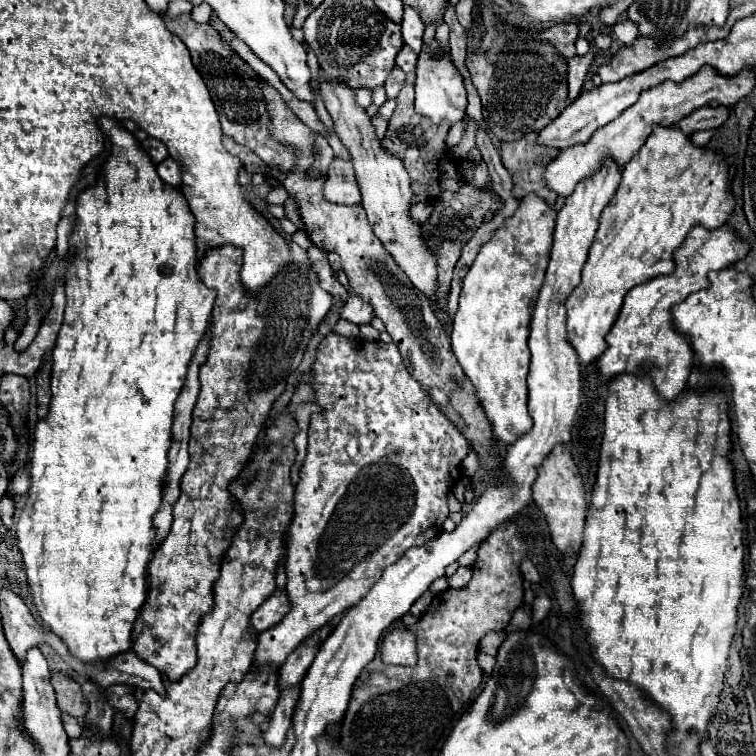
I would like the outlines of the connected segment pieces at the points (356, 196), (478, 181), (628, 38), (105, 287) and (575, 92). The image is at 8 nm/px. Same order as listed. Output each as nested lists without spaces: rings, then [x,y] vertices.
[[[343,165],[343,175],[329,173],[325,177],[323,197],[329,203],[339,203],[339,205],[353,205],[353,203],[361,201],[361,193],[359,193],[351,165],[349,165],[349,173],[347,173],[347,167]]]
[[[481,161],[481,163],[477,163],[477,169],[475,169],[475,175],[473,175],[473,181],[471,181],[471,183],[473,183],[475,187],[485,187],[487,181],[489,181],[487,165]]]
[[[633,21],[615,23],[615,25],[613,25],[613,33],[615,33],[615,37],[617,37],[623,45],[631,45],[631,43],[637,39],[637,35],[639,35],[637,25],[635,25]]]
[[[101,117],[99,127],[109,135],[113,143],[113,151],[101,171],[101,177],[93,189],[87,189],[77,199],[77,223],[69,237],[69,247],[73,251],[73,261],[67,271],[65,281],[65,293],[67,293],[67,307],[65,307],[65,321],[61,325],[61,331],[57,335],[55,347],[53,347],[53,371],[51,371],[51,405],[45,419],[39,419],[33,431],[33,443],[31,443],[31,487],[27,493],[27,503],[19,511],[19,519],[15,525],[17,535],[17,547],[23,555],[25,571],[29,589],[33,595],[33,603],[37,607],[39,617],[49,627],[51,633],[55,633],[69,649],[69,653],[79,659],[81,663],[95,663],[95,661],[107,661],[119,653],[125,653],[133,647],[131,643],[131,631],[133,623],[141,611],[141,603],[145,603],[147,595],[147,565],[153,557],[153,543],[155,543],[155,527],[153,517],[161,507],[163,501],[163,489],[167,479],[167,467],[169,459],[167,453],[173,445],[173,407],[175,401],[183,389],[189,363],[193,359],[193,353],[199,345],[199,341],[205,335],[205,329],[209,327],[211,309],[213,309],[213,289],[205,287],[199,281],[197,275],[197,247],[195,247],[195,233],[193,233],[193,213],[189,211],[185,197],[179,189],[169,187],[161,181],[161,177],[155,171],[155,165],[151,163],[149,155],[141,151],[139,143],[133,139],[133,135],[115,119]]]
[[[593,51],[587,53],[585,57],[575,55],[575,57],[571,57],[567,61],[567,65],[569,65],[567,69],[567,83],[569,85],[568,99],[571,99],[571,101],[581,93],[583,79],[585,79],[589,67],[591,67],[591,61],[593,61]]]

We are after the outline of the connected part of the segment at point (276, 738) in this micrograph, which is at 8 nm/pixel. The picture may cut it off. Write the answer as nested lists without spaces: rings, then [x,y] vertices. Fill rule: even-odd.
[[[297,687],[297,691],[281,691],[277,707],[269,719],[269,727],[263,733],[265,743],[269,743],[271,747],[281,747],[285,743],[287,731],[291,727],[293,703],[297,703],[297,695],[299,695],[299,687]]]

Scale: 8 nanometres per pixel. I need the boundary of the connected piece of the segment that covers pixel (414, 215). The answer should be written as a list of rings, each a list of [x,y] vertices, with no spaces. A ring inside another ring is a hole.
[[[431,202],[417,203],[411,205],[411,219],[417,221],[417,223],[425,223],[425,219],[429,219],[431,213],[433,212],[433,204]]]

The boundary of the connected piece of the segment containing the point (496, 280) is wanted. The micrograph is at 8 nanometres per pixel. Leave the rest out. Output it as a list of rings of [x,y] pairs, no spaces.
[[[525,195],[515,215],[505,219],[505,225],[497,229],[491,241],[487,241],[481,247],[479,255],[469,267],[469,273],[465,275],[461,287],[459,309],[453,319],[453,329],[451,329],[453,353],[475,387],[475,395],[485,411],[485,417],[493,427],[493,437],[503,445],[515,443],[521,435],[525,435],[533,427],[533,419],[527,411],[527,373],[531,359],[531,353],[527,349],[527,337],[535,305],[533,301],[539,295],[539,289],[545,279],[545,269],[549,263],[553,227],[555,227],[555,211],[541,197]]]

